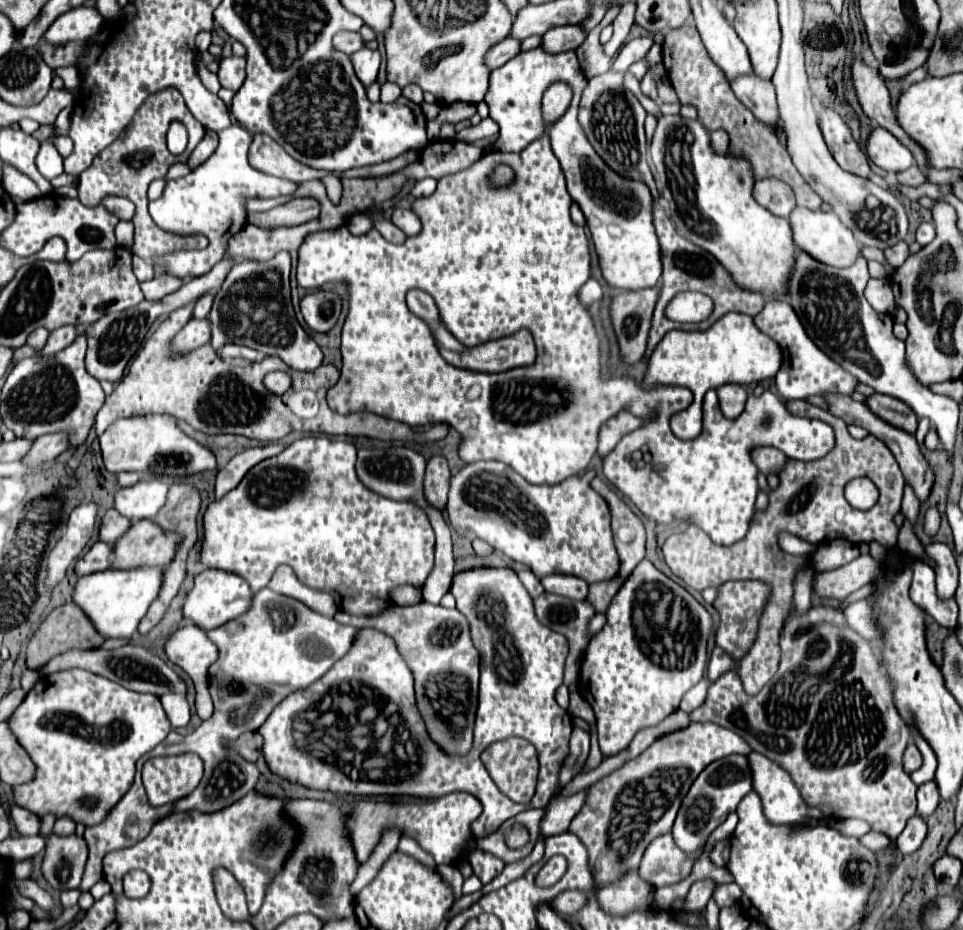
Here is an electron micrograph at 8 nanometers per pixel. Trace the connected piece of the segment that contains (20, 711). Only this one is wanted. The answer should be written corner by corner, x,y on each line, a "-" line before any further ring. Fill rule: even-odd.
66,670
54,676
40,678
40,682
28,692
24,702
12,714
10,728
36,764
34,780
14,788
16,804
32,810
40,818
48,812
54,812
56,816
68,814
76,822
84,822
86,826
104,820
108,810
132,786
134,762
150,752
150,748
156,748
172,730
158,696
132,692
104,676
86,670
-
86,798
94,798
96,804
84,804

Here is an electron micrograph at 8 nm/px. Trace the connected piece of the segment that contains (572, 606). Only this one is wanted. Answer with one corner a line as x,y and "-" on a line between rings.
526,568
526,570
520,570
518,572
518,578
520,582
524,584
524,588
528,590
528,594
532,596
534,600
534,608
536,608
536,616
538,620
548,626
550,630
554,632
560,632
568,638
568,658
566,658
566,678
564,678
564,684
568,686
570,682
574,682
578,678
578,672
580,672
580,662
582,662
582,654
586,650
586,624
588,620
596,614
592,602
588,600
572,600
572,598
566,598
566,596
558,596
558,594
550,594
544,590
544,586
540,584
540,580

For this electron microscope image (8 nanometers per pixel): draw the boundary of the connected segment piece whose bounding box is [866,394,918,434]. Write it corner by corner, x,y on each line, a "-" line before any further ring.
874,394
866,400
866,404
872,408
874,414
888,420
892,426
908,430
910,434
916,432
918,418
916,418
914,410
908,408
908,404
902,404
900,400
892,398
892,396
886,396
886,394

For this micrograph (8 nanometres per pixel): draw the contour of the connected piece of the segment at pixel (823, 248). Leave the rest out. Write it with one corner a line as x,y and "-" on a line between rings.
796,208
790,214
790,226
792,226
794,242
798,244
798,248
804,248
804,252
808,252
812,258
816,258
828,266
848,268
860,256
862,246
856,242
852,230
848,230
848,226
844,226
840,222
840,218
836,218
836,214
832,214
832,212
822,212
822,210
812,212
808,208

